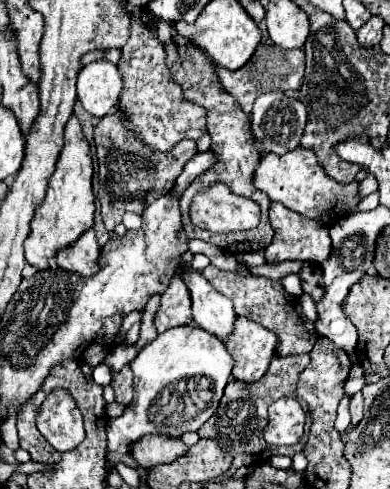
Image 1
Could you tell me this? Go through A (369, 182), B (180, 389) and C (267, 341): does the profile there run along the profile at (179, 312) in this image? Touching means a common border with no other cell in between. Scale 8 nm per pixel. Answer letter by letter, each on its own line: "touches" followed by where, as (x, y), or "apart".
A: apart
B: touches (175, 326)
C: apart

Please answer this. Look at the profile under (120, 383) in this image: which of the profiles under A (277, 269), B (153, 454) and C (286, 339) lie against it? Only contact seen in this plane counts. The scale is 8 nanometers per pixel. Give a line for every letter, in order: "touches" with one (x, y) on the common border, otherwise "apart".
A: apart
B: apart
C: apart

